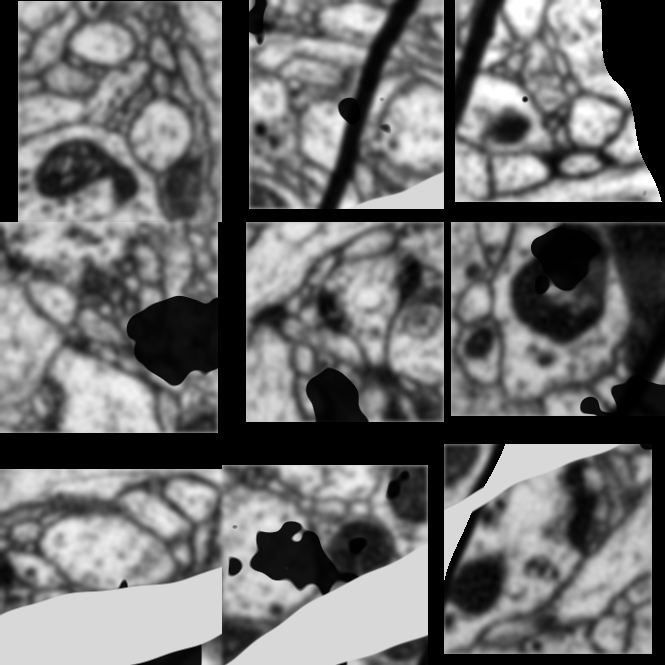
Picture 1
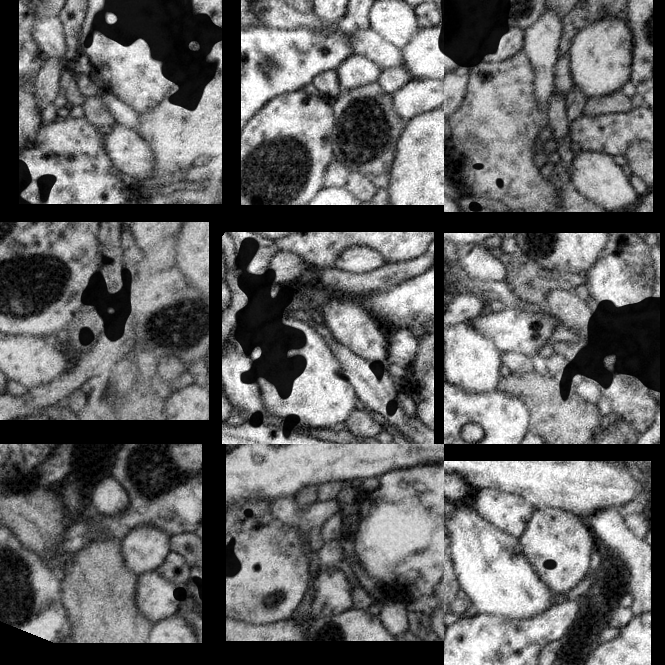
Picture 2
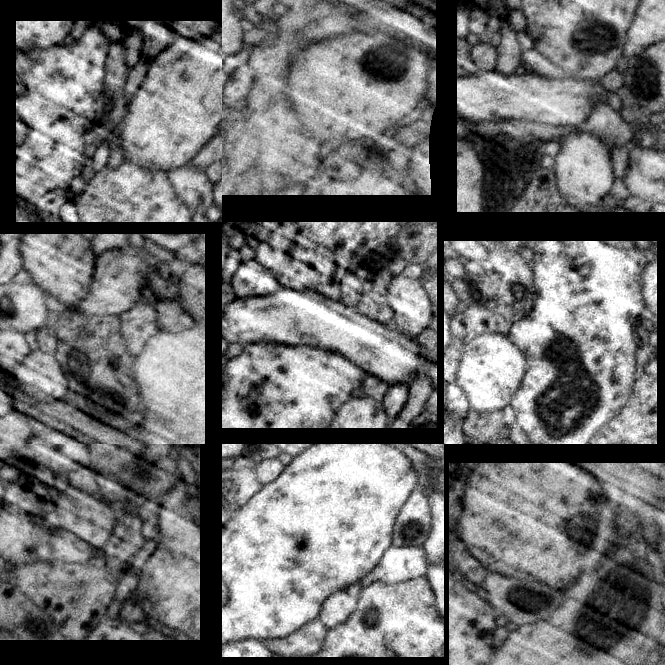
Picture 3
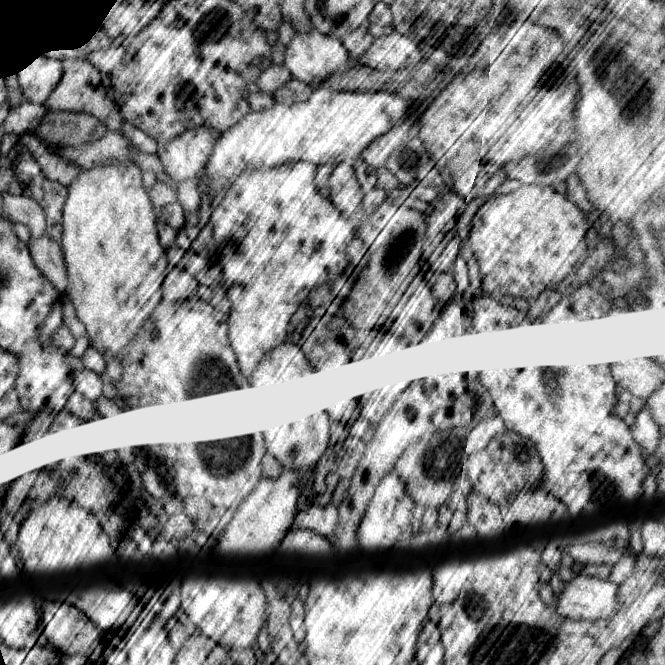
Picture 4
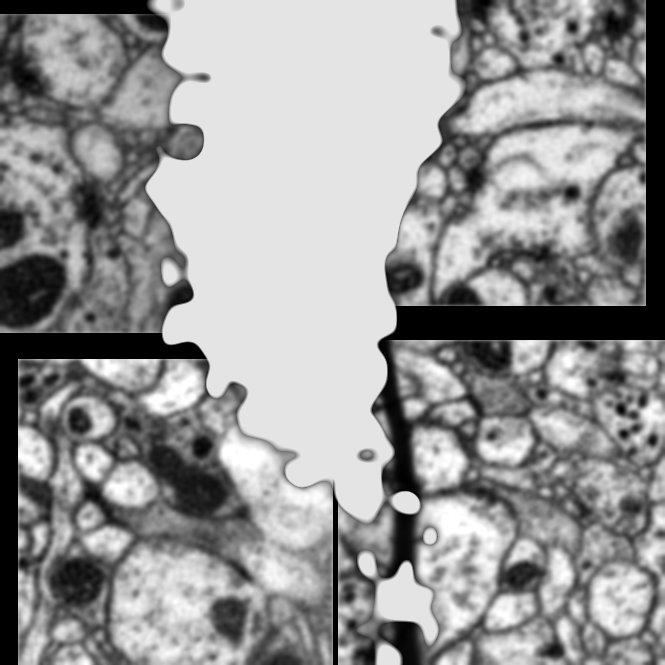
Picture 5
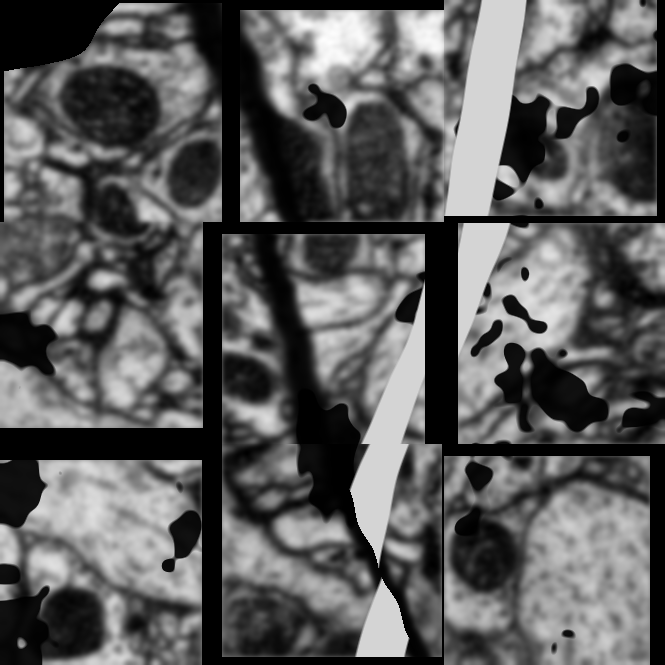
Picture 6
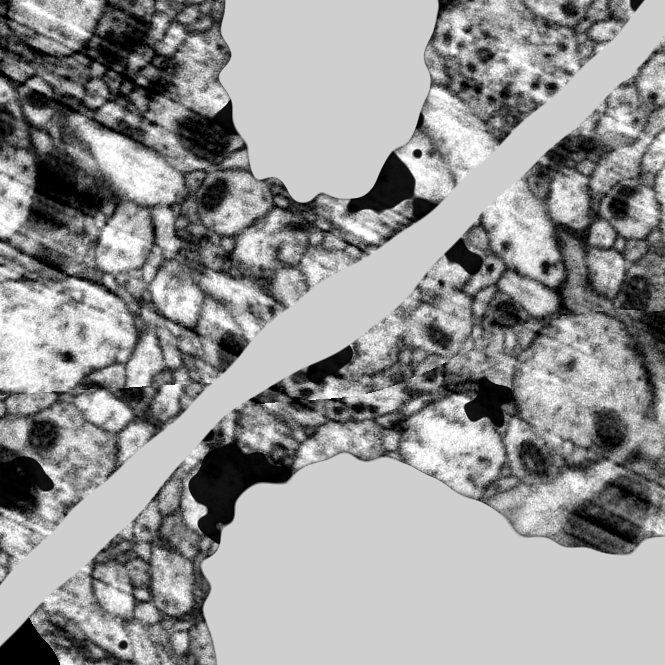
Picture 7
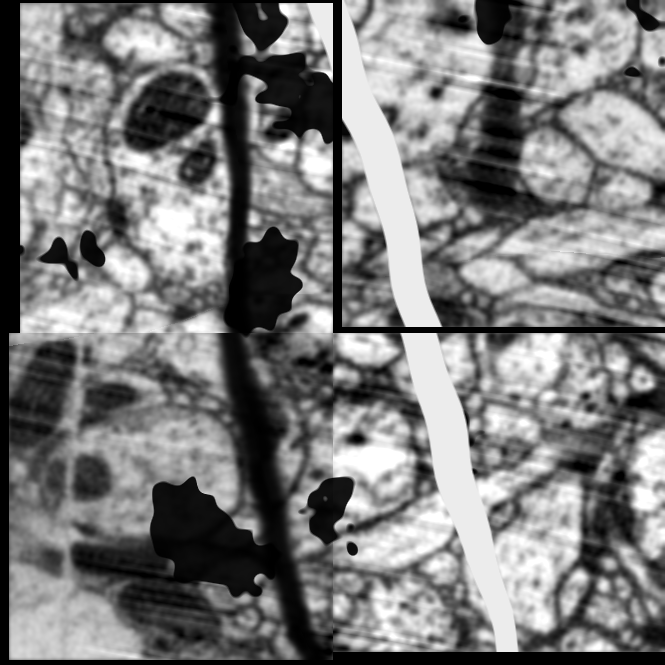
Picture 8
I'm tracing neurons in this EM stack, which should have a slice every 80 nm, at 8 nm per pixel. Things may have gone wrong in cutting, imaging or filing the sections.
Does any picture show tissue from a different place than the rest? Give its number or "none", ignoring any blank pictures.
6

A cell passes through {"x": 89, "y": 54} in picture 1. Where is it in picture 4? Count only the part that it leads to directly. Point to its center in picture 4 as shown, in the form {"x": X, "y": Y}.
{"x": 584, "y": 599}

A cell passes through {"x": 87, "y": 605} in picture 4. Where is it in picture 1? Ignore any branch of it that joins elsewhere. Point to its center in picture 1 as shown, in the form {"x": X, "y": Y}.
{"x": 491, "y": 111}

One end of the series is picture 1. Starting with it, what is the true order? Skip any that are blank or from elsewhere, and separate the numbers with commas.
1, 2, 8, 5, 3, 7, 4

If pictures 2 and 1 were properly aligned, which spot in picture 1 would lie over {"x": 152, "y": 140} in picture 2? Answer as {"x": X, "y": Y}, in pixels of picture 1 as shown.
{"x": 27, "y": 321}

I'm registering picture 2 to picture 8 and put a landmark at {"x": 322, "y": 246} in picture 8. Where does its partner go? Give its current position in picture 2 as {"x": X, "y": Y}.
{"x": 540, "y": 345}

